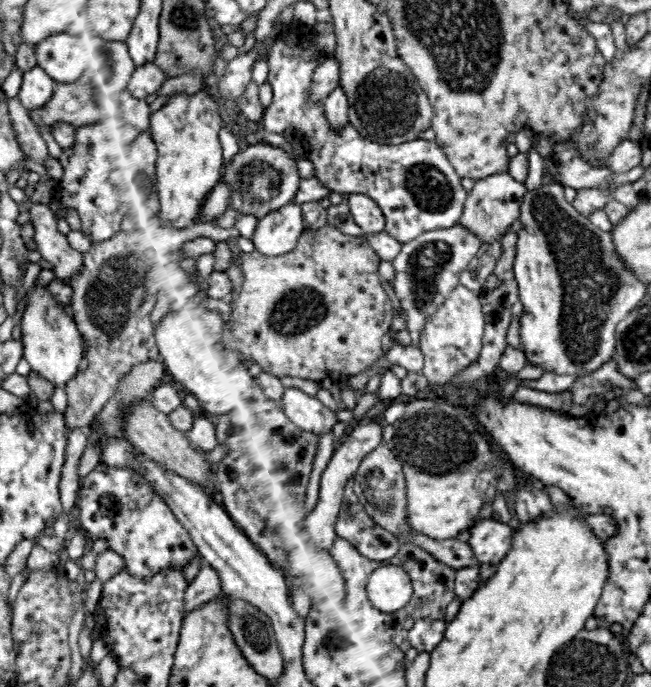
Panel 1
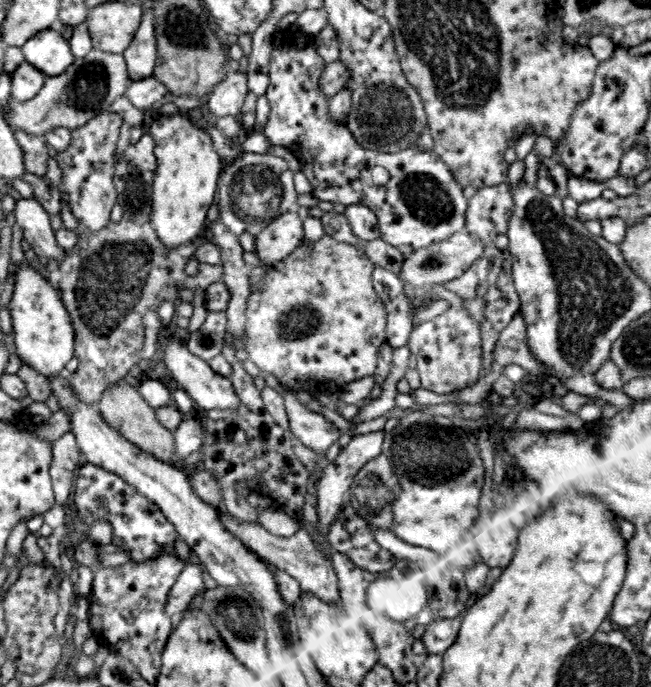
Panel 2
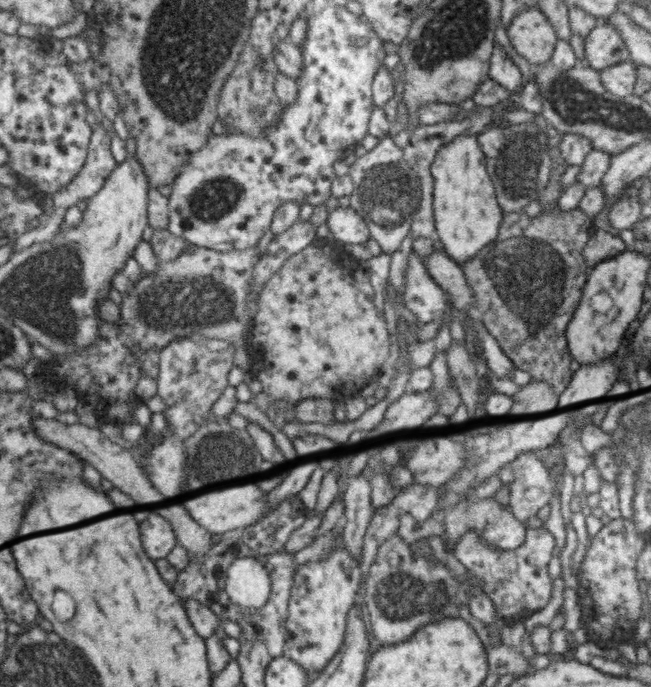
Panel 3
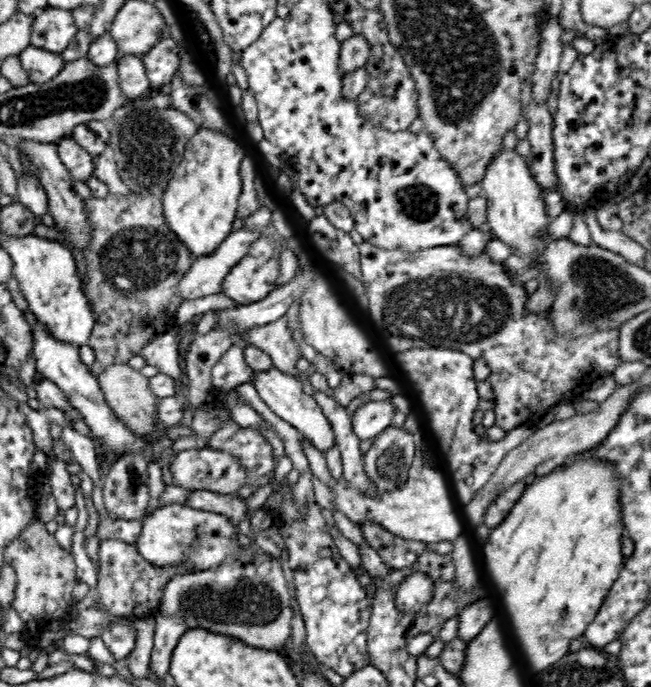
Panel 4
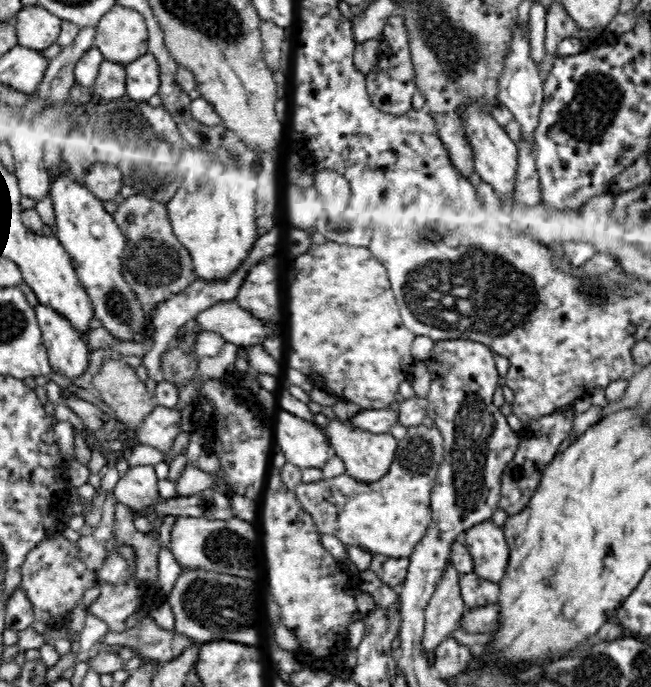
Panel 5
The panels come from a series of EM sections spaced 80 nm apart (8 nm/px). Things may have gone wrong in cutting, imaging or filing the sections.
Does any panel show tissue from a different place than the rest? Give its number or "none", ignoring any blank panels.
none

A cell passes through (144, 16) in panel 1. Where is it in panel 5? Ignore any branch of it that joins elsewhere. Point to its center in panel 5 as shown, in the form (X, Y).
(142, 82)

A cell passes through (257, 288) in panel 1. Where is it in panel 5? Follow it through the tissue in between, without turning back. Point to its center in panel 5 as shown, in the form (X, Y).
(339, 327)

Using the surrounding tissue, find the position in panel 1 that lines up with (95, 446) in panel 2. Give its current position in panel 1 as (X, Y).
(105, 449)

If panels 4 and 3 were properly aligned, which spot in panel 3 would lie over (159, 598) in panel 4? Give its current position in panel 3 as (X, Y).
(496, 590)

